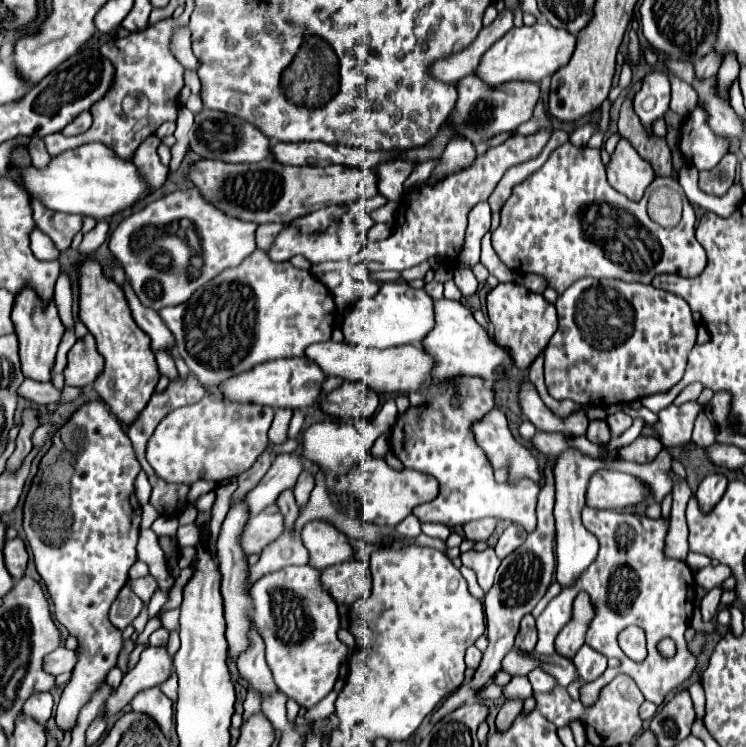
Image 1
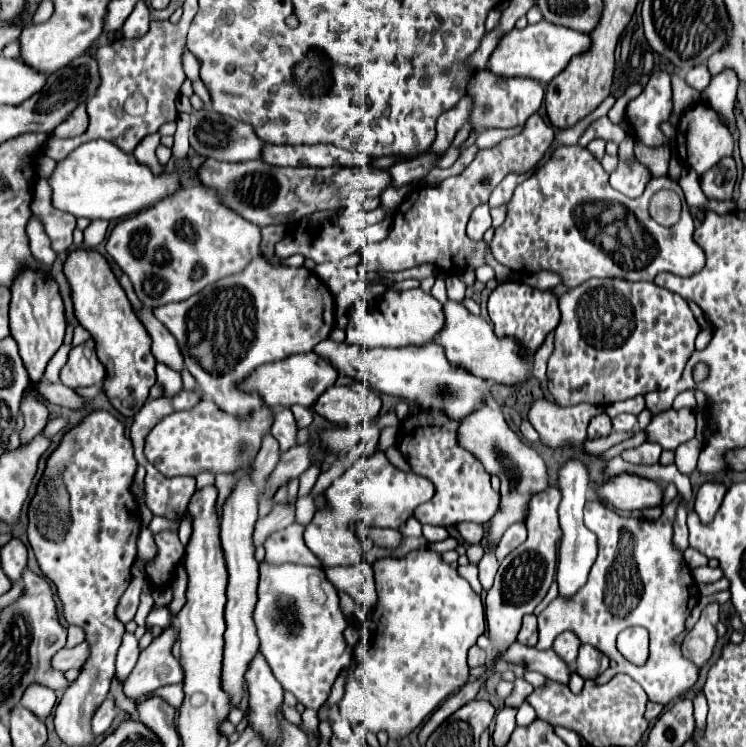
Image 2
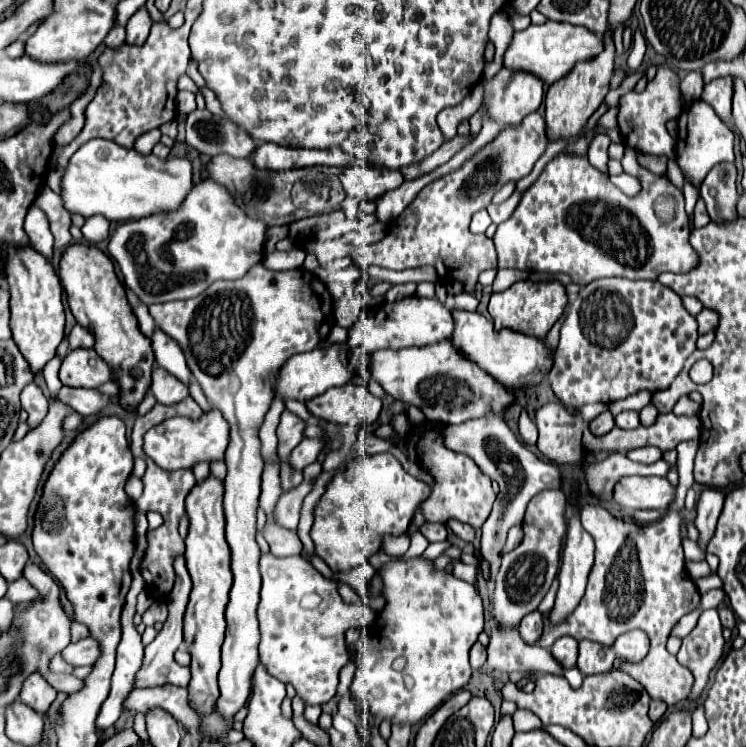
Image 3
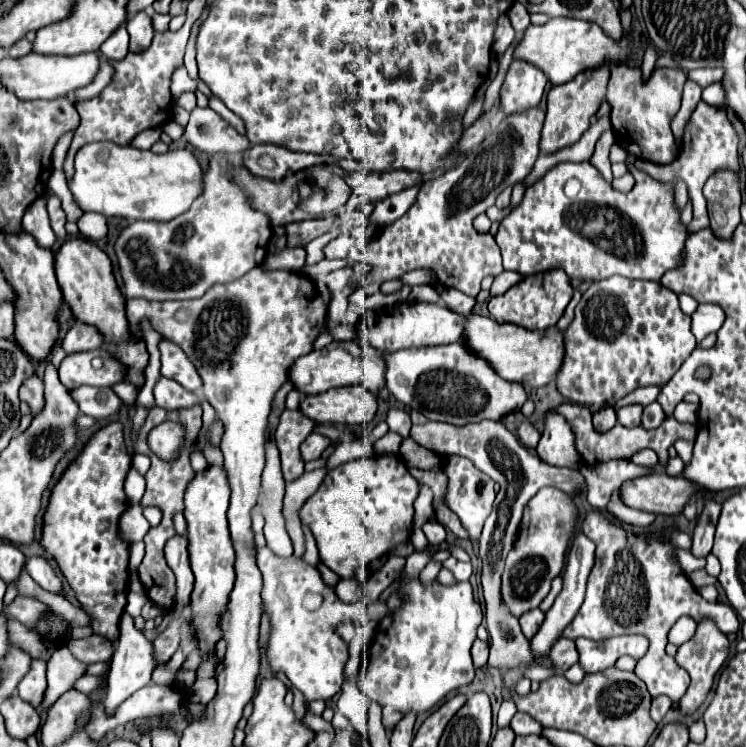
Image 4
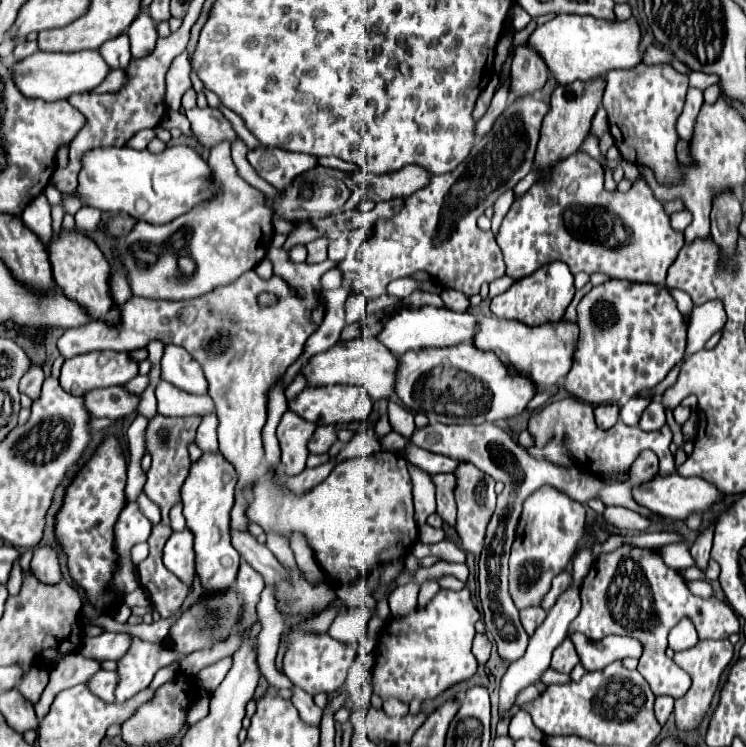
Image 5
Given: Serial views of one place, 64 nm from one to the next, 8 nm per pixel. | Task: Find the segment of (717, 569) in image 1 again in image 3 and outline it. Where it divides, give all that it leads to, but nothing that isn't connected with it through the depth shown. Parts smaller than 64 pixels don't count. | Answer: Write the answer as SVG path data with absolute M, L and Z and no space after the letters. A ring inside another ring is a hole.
M686 562L686 570L690 572L690 576L692 576L694 580L704 578L704 576L712 576L712 574L714 574L714 572L708 568L706 562Z

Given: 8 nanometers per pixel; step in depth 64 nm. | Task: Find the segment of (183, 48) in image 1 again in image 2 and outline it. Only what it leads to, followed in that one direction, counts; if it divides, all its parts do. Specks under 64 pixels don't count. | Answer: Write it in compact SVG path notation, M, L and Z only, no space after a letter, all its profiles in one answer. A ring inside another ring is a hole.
M184 50L182 62L184 62L184 72L186 72L186 76L188 76L190 80L196 80L196 78L198 78L198 68L200 68L200 62L196 60L196 56L194 56L190 50Z

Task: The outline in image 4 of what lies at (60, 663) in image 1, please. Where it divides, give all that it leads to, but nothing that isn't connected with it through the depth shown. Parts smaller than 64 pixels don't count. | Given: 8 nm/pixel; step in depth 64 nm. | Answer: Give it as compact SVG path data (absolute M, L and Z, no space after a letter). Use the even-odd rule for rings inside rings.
M88 636L88 638L80 638L80 640L70 640L68 650L72 652L72 656L76 660L80 660L84 664L94 664L94 662L108 660L114 654L116 646L112 646L102 636Z

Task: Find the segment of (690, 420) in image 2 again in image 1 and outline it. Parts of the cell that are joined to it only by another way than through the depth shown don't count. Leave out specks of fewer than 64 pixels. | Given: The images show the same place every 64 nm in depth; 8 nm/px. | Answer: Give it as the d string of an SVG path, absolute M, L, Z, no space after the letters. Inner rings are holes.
M692 400L682 406L668 406L658 414L656 432L664 446L680 446L692 438L692 426L702 406Z

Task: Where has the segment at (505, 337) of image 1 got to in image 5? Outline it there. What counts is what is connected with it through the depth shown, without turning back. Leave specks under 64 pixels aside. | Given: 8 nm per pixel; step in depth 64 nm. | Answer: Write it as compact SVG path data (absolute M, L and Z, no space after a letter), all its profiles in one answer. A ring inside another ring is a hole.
M550 262L540 270L536 270L534 274L516 280L504 294L492 298L490 310L498 318L518 320L528 326L542 326L546 322L558 322L564 316L564 310L572 302L572 298L574 298L574 276L570 274L568 266L564 266L564 262Z

